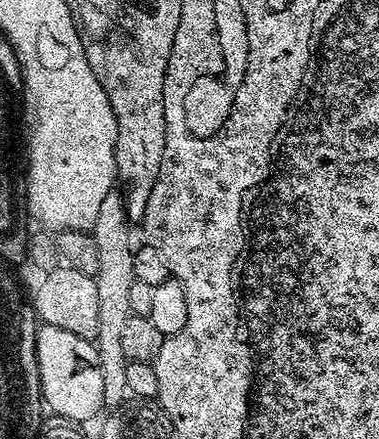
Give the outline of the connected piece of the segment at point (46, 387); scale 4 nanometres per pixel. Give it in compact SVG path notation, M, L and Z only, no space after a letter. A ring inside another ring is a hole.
M43 325L35 332L36 364L39 366L39 381L42 387L42 402L54 414L84 421L98 413L104 406L105 381L101 381L99 348L90 339L77 337L57 325Z

